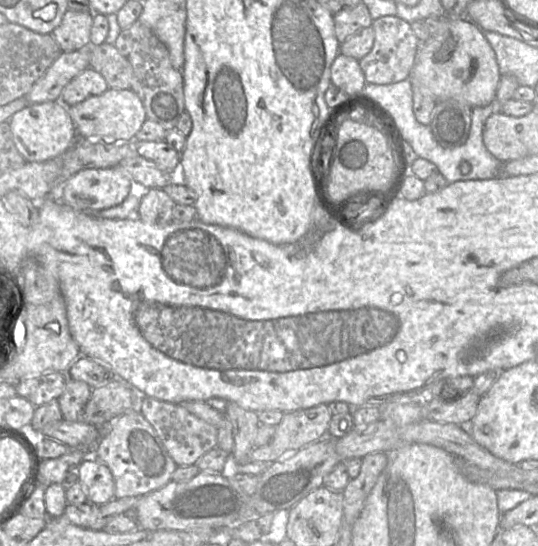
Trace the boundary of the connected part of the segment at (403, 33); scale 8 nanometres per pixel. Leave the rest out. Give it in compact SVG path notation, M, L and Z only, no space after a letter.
M383 16L374 20L371 26L375 32L373 47L359 60L366 83L385 85L408 79L420 48L420 41L411 24L398 16Z

